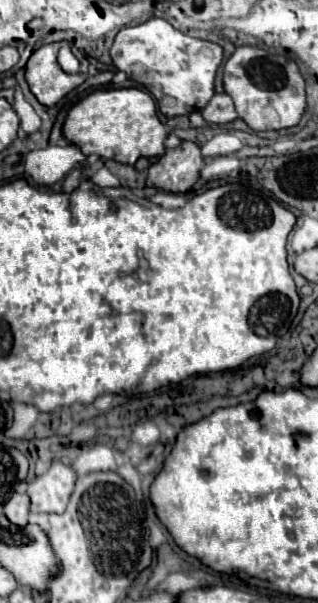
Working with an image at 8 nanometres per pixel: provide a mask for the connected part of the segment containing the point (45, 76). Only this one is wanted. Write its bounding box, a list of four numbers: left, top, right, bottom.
[25,43,87,107]

